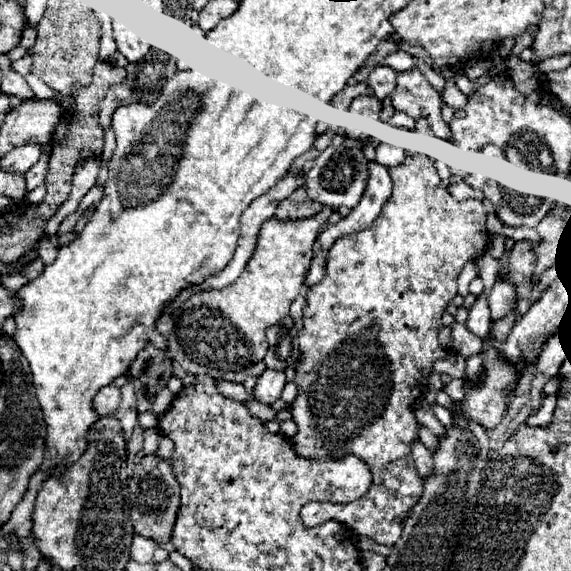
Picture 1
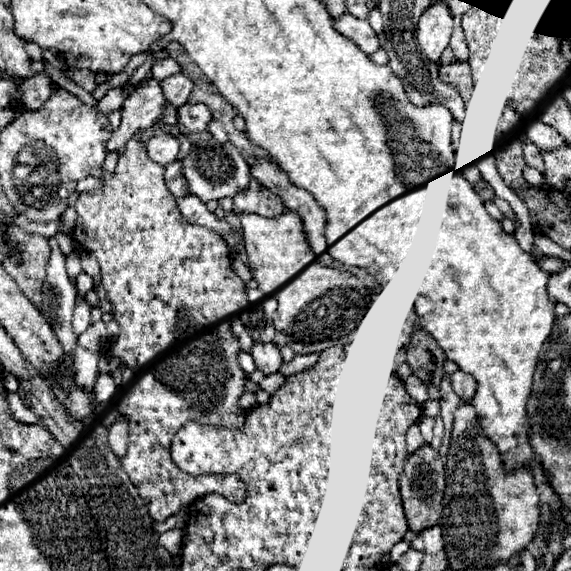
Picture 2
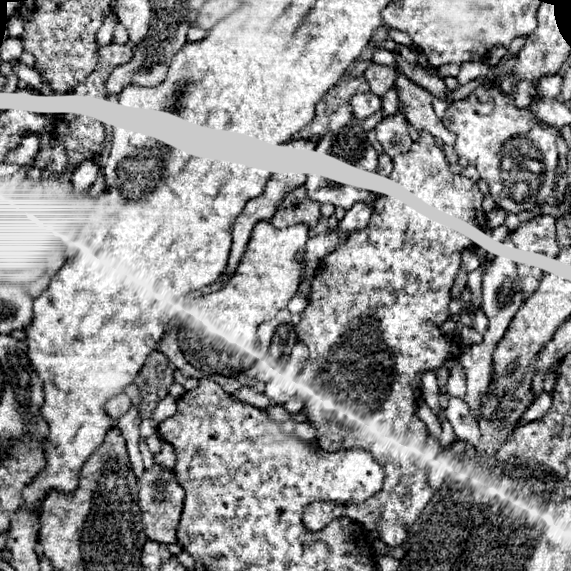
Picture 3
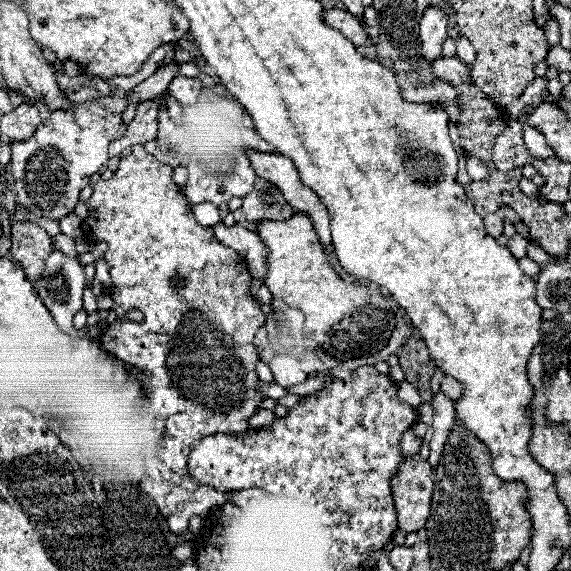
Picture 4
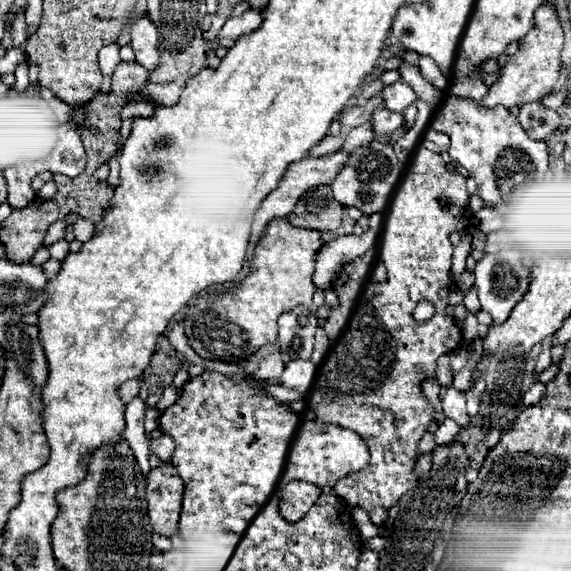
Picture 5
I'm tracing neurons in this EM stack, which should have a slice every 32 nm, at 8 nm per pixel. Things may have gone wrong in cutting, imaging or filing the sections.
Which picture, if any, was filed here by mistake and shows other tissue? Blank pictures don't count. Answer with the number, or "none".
none

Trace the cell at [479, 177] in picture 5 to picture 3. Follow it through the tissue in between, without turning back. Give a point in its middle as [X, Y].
[518, 158]

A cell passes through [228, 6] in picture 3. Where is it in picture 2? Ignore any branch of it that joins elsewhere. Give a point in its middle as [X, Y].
[354, 29]

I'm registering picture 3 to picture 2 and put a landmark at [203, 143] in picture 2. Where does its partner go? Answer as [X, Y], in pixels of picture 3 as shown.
[353, 131]

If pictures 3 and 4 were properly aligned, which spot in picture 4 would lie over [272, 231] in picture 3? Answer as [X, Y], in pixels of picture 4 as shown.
[290, 222]

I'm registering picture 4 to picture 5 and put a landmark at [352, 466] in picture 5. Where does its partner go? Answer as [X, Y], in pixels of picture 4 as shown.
[202, 474]

